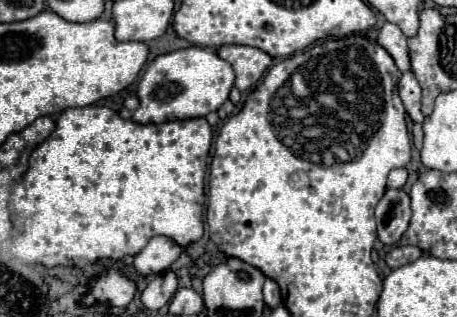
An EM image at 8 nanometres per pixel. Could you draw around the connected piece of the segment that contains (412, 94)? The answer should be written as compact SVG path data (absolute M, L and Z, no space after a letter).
M406 71L402 75L402 79L398 83L398 95L400 95L400 99L402 99L404 107L406 107L406 113L412 117L412 121L422 123L425 119L422 111L420 111L422 93L420 93L420 85L418 85L418 81L416 81L412 71Z

